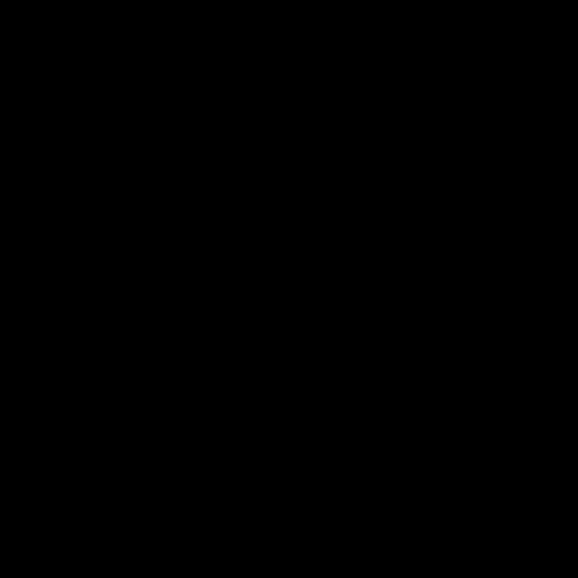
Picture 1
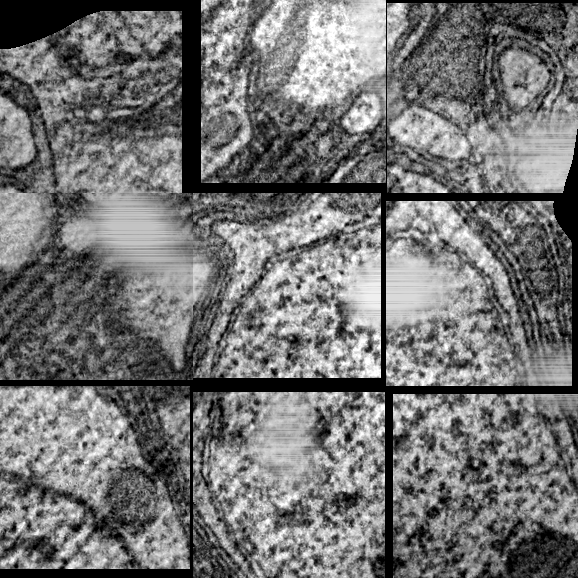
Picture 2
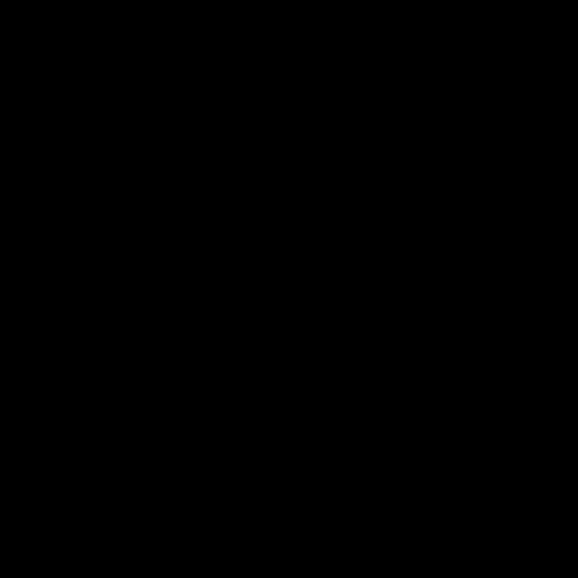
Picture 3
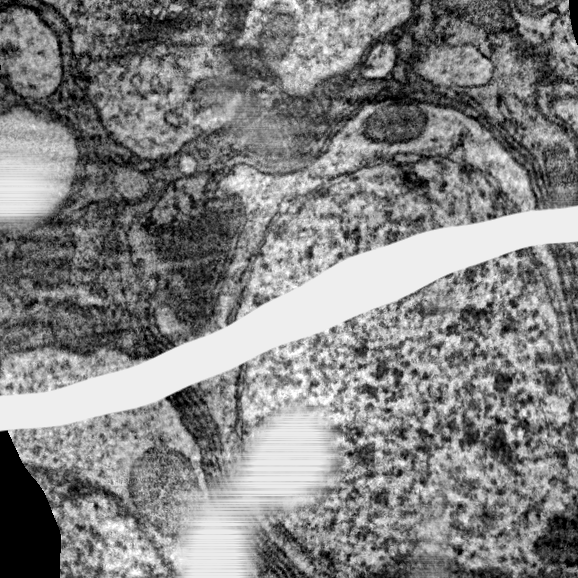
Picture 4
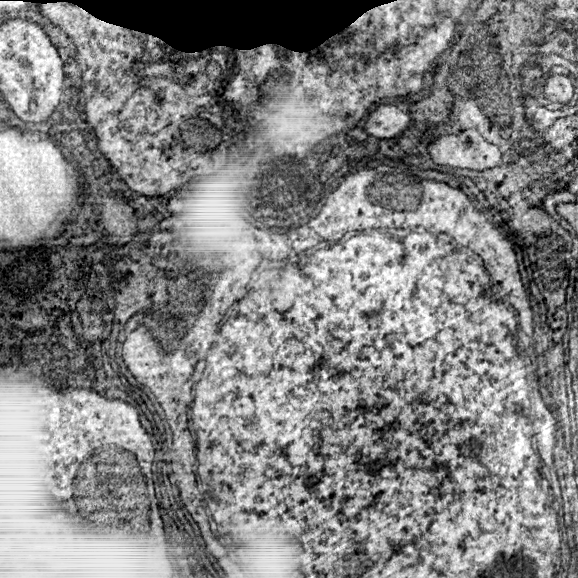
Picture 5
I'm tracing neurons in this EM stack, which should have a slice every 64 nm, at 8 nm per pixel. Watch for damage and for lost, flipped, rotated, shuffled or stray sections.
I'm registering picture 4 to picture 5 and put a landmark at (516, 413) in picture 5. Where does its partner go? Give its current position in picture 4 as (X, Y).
(557, 361)

